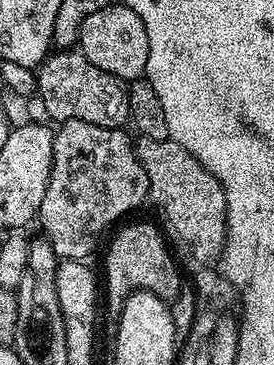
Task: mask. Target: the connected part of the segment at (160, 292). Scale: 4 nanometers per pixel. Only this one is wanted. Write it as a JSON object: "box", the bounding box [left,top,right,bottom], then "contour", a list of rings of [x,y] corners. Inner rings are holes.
{"box":[103,222,183,315],"contour":[[[133,222],[130,226],[124,226],[122,225],[122,230],[110,240],[109,251],[105,254],[103,294],[104,297],[105,294],[109,297],[110,315],[120,314],[123,304],[136,290],[146,290],[165,302],[173,303],[181,295],[183,283],[181,274],[165,247],[166,235],[162,227],[157,224],[152,226],[149,222]]]}

